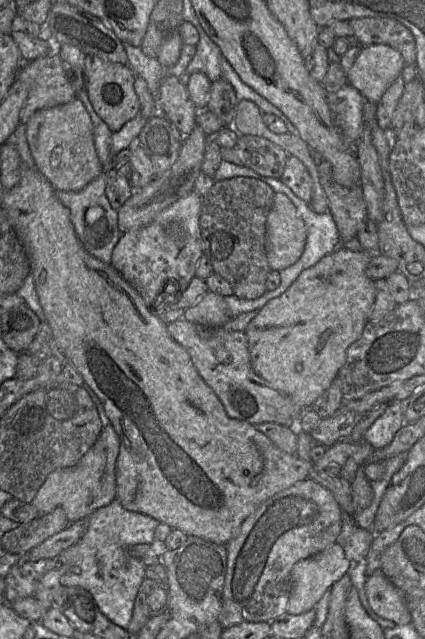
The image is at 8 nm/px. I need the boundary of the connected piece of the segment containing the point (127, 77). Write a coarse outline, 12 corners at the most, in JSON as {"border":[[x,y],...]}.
{"border":[[86,54],[93,109],[112,132],[140,113],[136,74]]}

